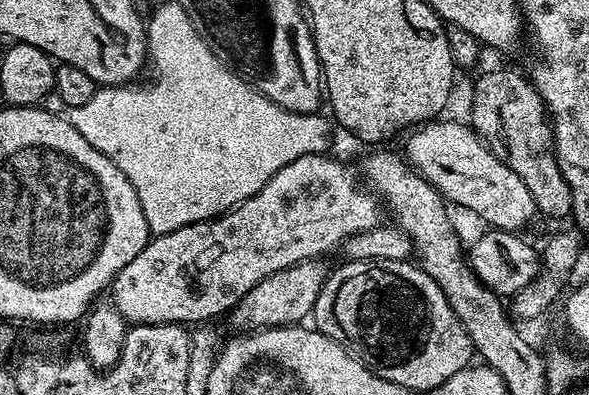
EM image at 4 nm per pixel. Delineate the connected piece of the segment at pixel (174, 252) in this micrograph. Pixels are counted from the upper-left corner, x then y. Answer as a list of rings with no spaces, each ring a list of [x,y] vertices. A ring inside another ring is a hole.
[[[313,154],[294,158],[294,162],[282,166],[282,170],[278,170],[278,174],[274,174],[270,178],[270,182],[266,182],[266,186],[262,186],[262,190],[258,190],[258,194],[246,198],[241,204],[231,208],[230,211],[224,212],[220,216],[215,216],[213,220],[203,220],[202,222],[194,222],[190,226],[182,226],[165,236],[152,236],[142,250],[142,254],[138,254],[138,258],[126,262],[126,266],[122,266],[122,270],[112,281],[110,285],[110,293],[112,292],[112,296],[110,296],[111,303],[115,304],[117,310],[124,316],[129,325],[179,324],[181,326],[196,326],[201,322],[215,321],[215,316],[222,315],[224,311],[225,315],[229,310],[235,308],[239,300],[244,298],[246,294],[250,294],[250,290],[254,290],[254,286],[258,286],[258,282],[262,282],[264,278],[270,278],[270,274],[278,274],[278,270],[286,270],[290,266],[301,264],[303,260],[327,257],[327,252],[334,251],[339,244],[340,247],[347,245],[349,238],[354,234],[370,230],[381,223],[381,201],[371,191],[368,191],[368,193],[360,189],[361,177],[358,172],[357,176],[350,165],[343,164],[340,160],[335,160],[332,154]]]

